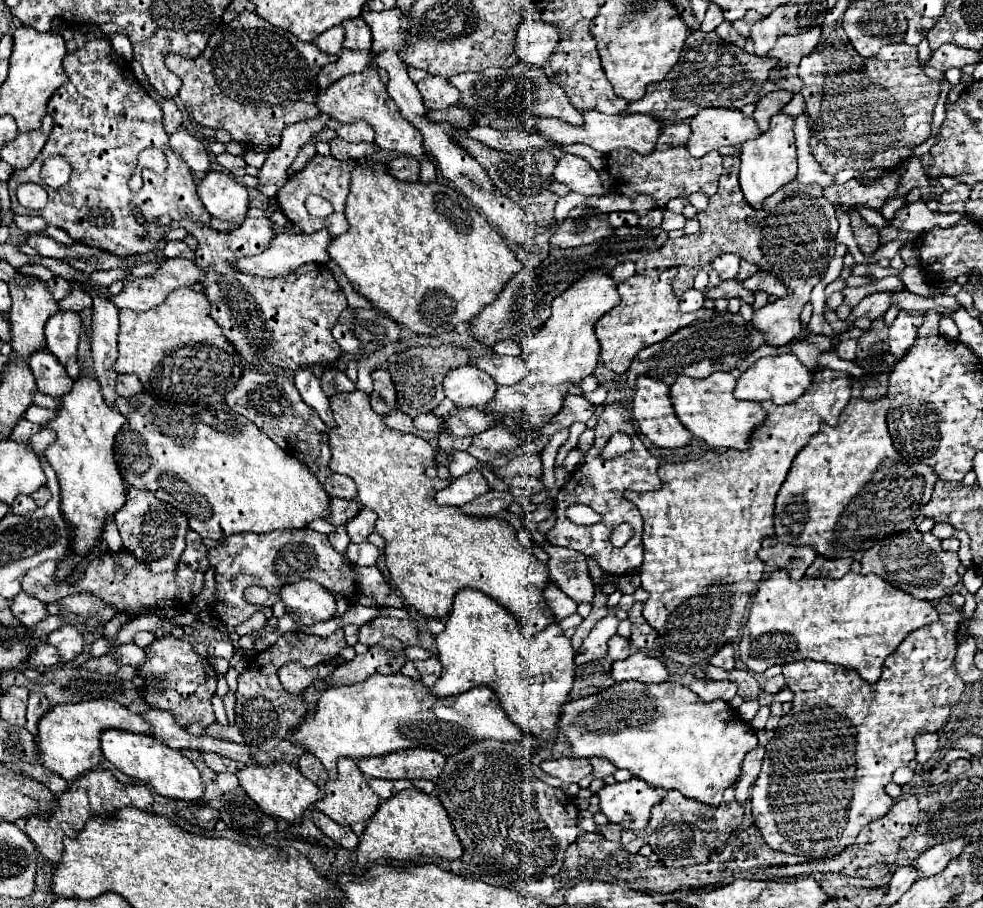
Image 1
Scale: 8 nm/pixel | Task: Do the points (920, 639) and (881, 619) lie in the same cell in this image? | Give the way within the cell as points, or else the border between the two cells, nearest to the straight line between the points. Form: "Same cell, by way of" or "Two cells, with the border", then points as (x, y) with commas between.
Two cells, with the border (879, 680), (887, 656), (895, 653), (899, 644), (911, 632), (927, 626), (931, 622), (935, 622), (938, 618), (934, 602)

